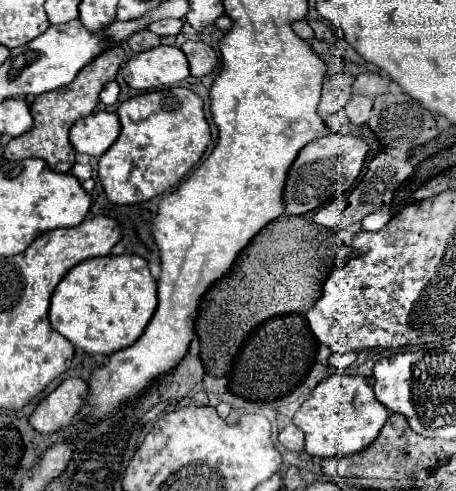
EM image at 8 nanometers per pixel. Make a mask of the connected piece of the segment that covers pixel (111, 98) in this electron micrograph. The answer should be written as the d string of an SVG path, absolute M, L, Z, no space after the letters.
M113 80L113 82L107 82L103 92L101 92L101 102L103 104L115 104L119 98L119 84Z

